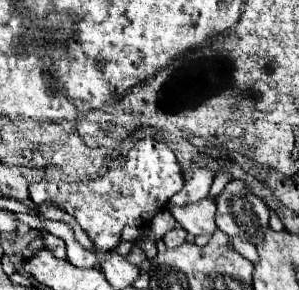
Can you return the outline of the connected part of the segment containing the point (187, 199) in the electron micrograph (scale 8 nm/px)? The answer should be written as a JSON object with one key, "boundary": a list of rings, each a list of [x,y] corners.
{"boundary":[[[195,169],[191,179],[185,183],[183,191],[179,191],[177,195],[173,195],[169,199],[171,205],[167,207],[175,207],[175,205],[191,205],[191,203],[197,203],[201,199],[207,197],[209,193],[209,187],[213,183],[213,171],[211,169]]]}

